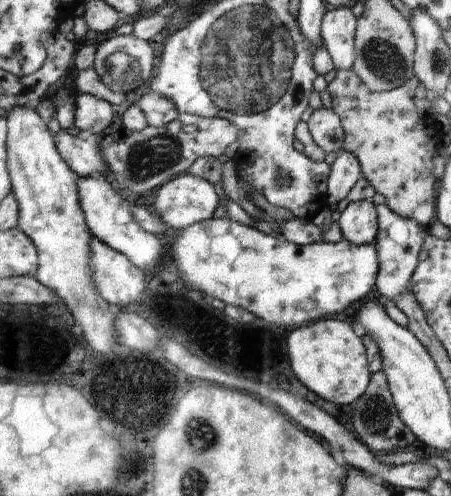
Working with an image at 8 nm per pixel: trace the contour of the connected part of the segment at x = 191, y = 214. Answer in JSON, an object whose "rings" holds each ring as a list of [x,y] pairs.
{"rings":[[[187,172],[170,179],[158,189],[154,198],[154,208],[168,229],[181,231],[203,220],[211,219],[222,204],[220,194],[220,190],[216,189],[211,181]]]}

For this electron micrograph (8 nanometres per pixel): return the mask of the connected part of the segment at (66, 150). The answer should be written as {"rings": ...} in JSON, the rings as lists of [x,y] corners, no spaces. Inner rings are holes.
{"rings":[[[62,129],[56,134],[56,144],[60,156],[79,177],[102,175],[107,166],[98,144],[84,141]]]}

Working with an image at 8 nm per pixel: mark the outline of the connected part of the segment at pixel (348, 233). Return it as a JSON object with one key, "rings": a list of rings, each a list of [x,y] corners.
{"rings":[[[372,200],[352,201],[340,214],[337,223],[344,239],[353,245],[375,244],[379,225],[377,206]]]}

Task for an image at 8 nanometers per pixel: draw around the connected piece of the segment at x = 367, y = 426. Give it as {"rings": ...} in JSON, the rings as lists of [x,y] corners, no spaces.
{"rings":[[[383,371],[372,374],[368,388],[358,400],[354,400],[354,432],[358,434],[361,442],[371,451],[394,453],[406,446],[410,446],[416,437],[412,431],[402,422],[398,409],[394,404],[386,374]]]}

